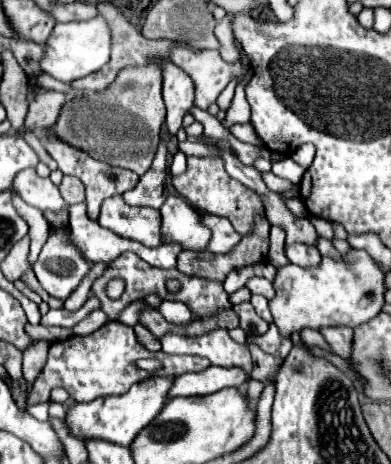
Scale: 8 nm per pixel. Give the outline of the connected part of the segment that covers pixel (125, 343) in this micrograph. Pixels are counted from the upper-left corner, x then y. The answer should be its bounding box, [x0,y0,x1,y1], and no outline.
[26,322,210,406]

